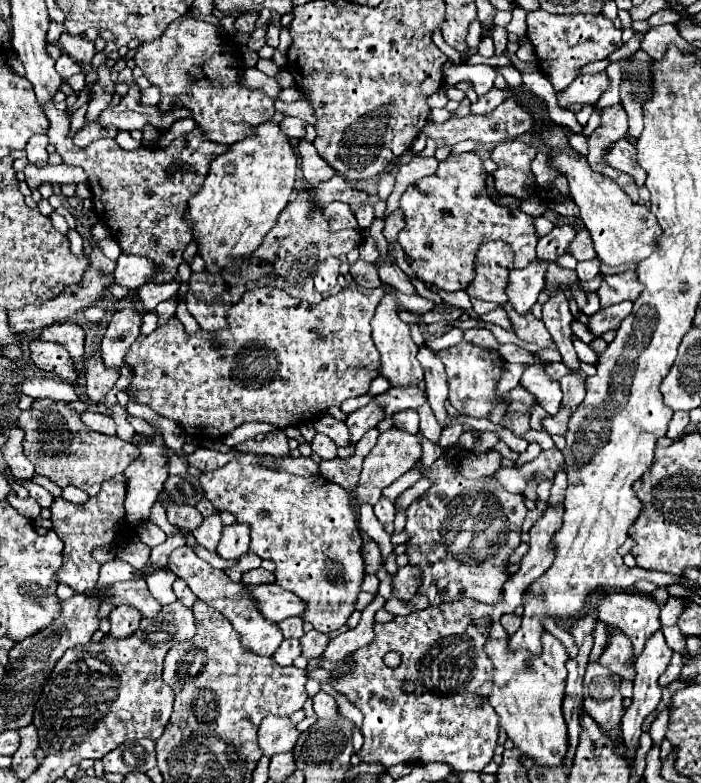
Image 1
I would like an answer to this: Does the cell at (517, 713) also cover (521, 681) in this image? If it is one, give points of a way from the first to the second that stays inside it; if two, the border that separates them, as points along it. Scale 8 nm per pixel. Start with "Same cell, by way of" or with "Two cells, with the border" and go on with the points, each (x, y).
Same cell, by way of (520, 713)

